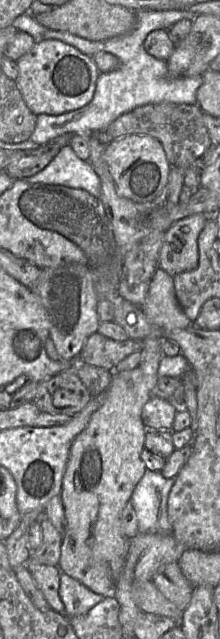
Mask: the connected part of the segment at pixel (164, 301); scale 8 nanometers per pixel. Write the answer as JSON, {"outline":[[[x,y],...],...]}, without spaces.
{"outline":[[[160,268],[152,277],[145,303],[139,307],[151,323],[164,330],[182,329],[192,324],[177,300],[173,276]]]}

